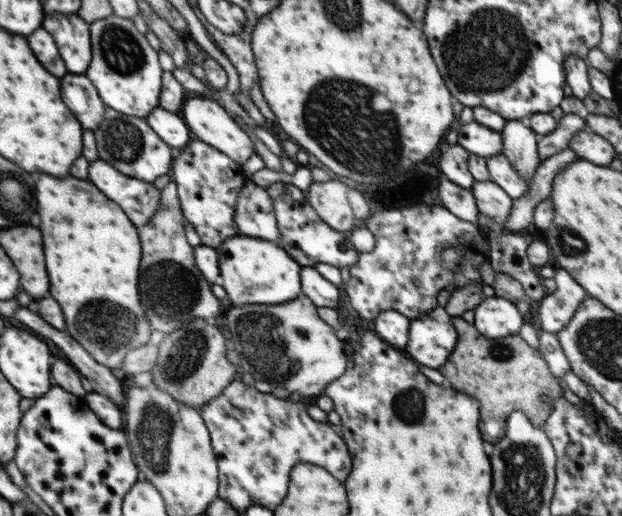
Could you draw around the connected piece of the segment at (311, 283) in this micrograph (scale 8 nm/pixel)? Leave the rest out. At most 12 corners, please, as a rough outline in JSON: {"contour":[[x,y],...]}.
{"contour":[[314,267],[300,272],[302,295],[316,307],[336,308],[339,287]]}

